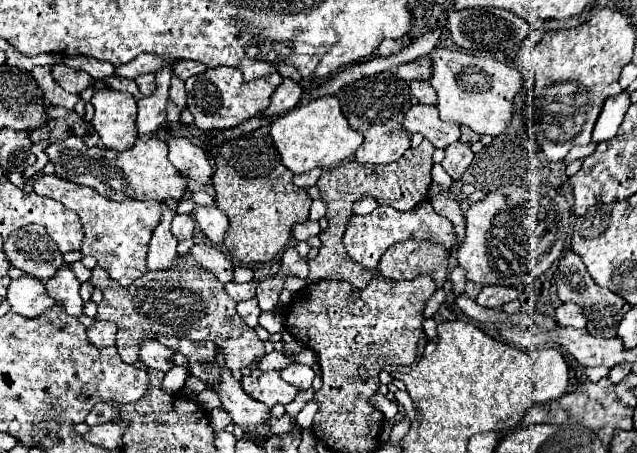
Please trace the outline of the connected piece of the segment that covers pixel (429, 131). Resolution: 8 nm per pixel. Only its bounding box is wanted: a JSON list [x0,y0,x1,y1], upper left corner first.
[402,104,460,148]

